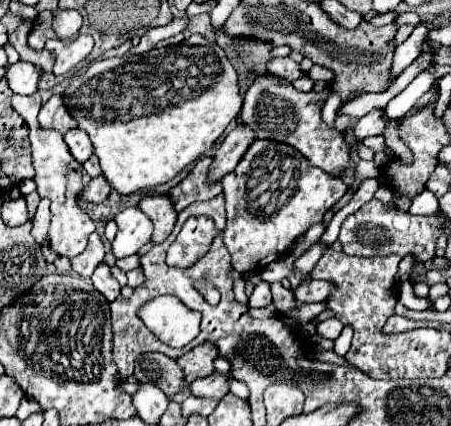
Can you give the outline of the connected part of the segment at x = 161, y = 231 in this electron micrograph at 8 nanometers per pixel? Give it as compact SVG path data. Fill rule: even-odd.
M146 196L138 208L152 220L154 224L154 232L152 232L152 244L160 244L164 242L170 232L172 232L172 226L176 222L176 210L174 210L174 204L170 202L168 196Z

